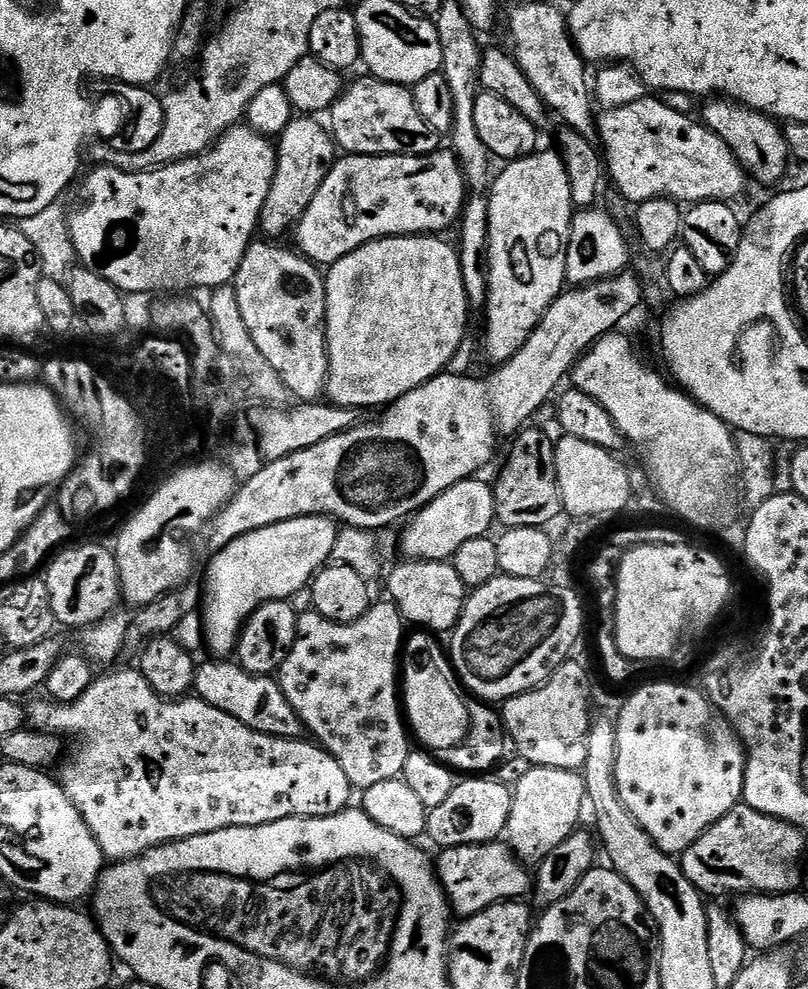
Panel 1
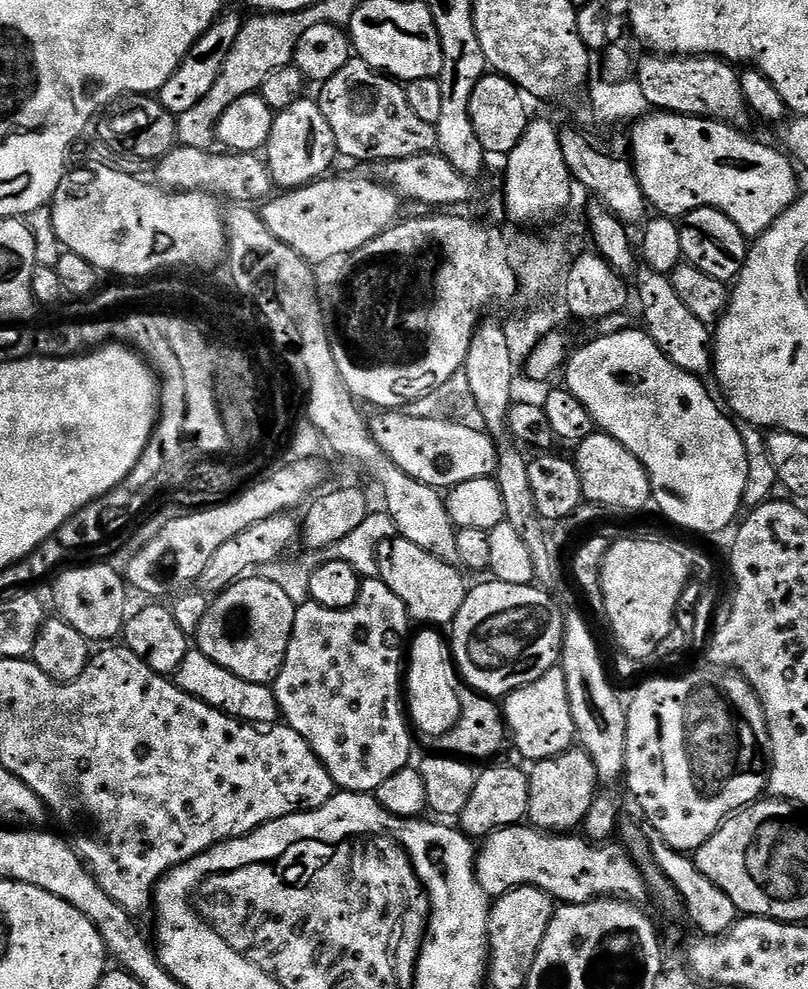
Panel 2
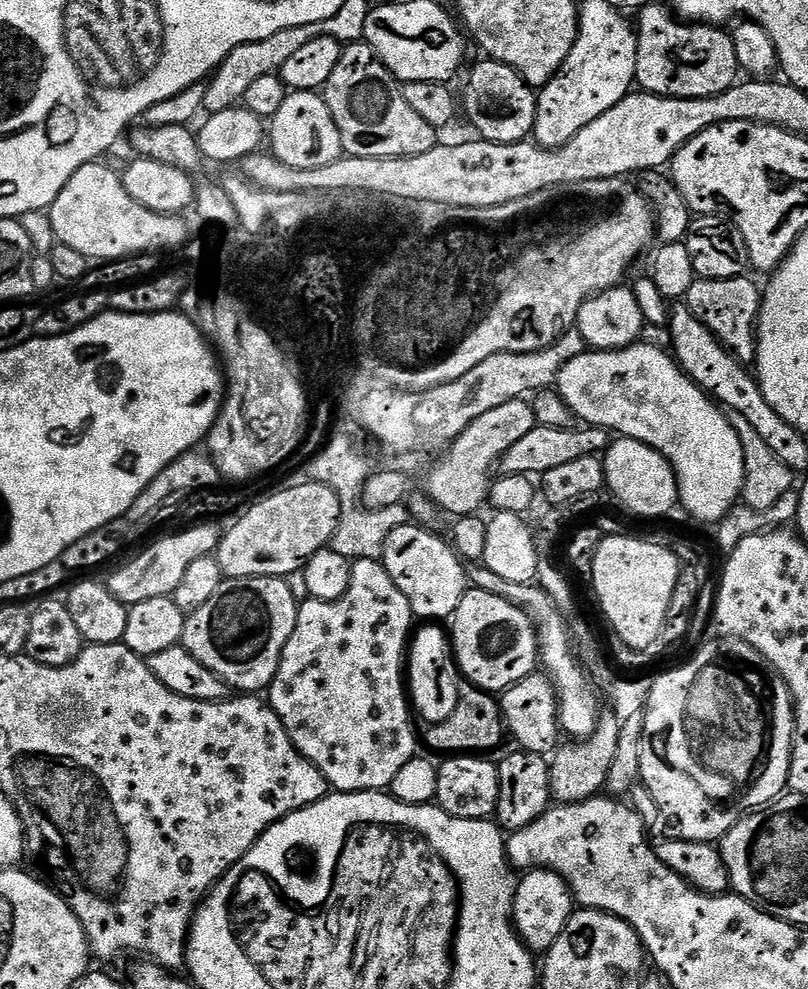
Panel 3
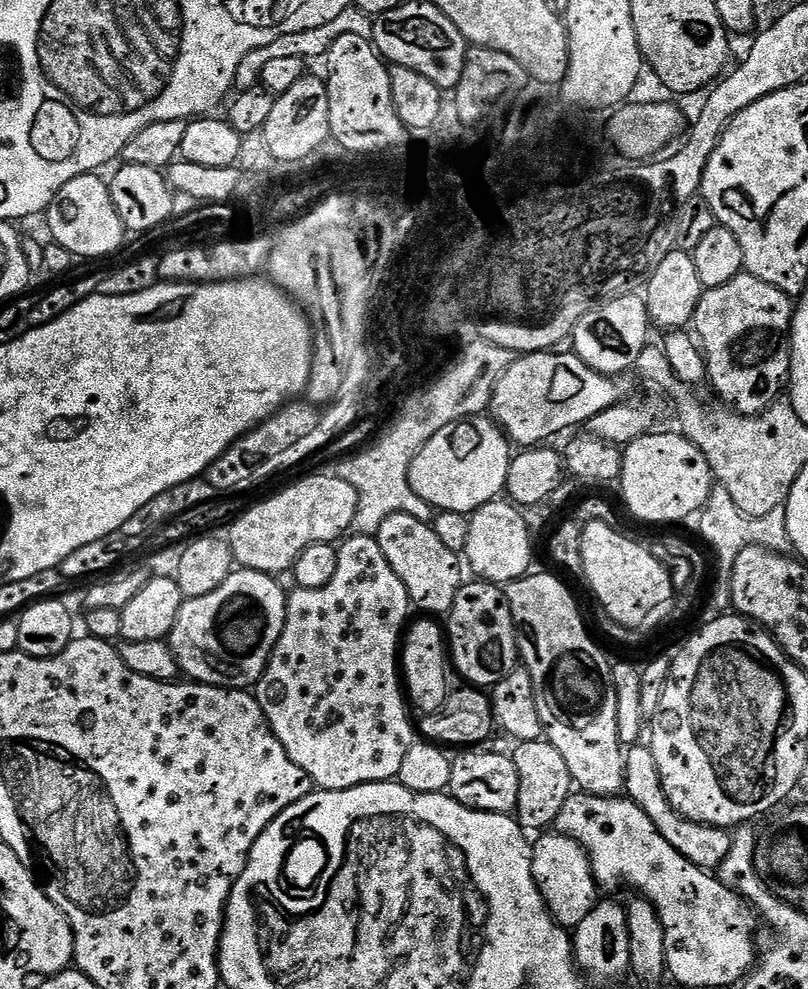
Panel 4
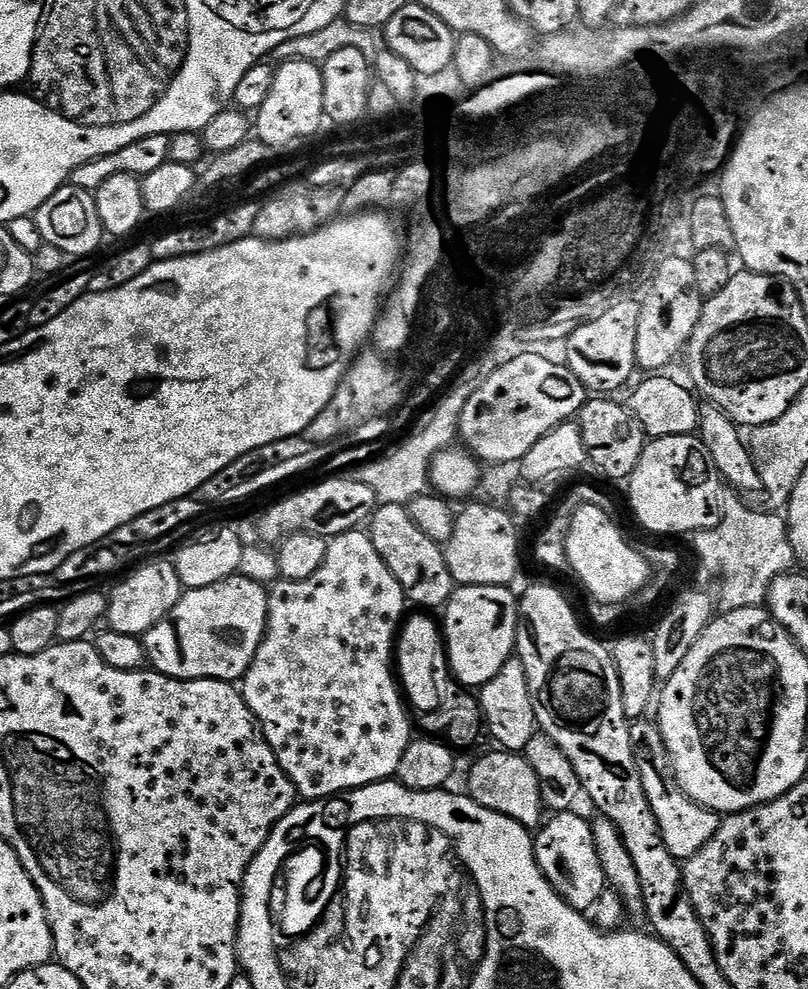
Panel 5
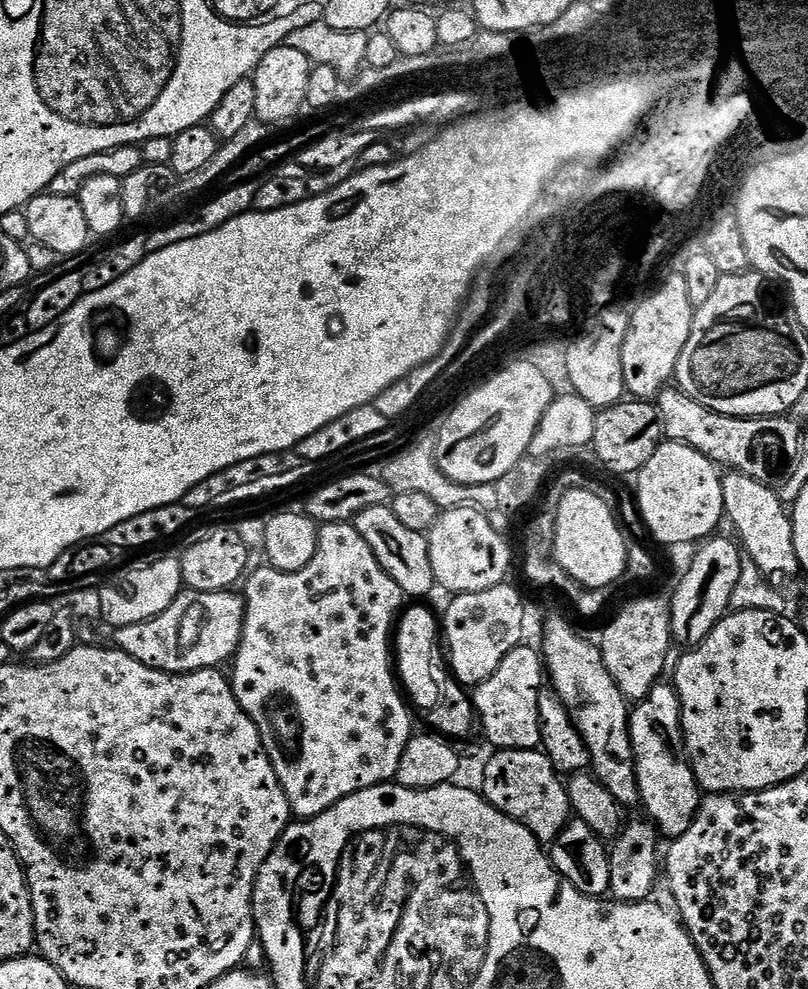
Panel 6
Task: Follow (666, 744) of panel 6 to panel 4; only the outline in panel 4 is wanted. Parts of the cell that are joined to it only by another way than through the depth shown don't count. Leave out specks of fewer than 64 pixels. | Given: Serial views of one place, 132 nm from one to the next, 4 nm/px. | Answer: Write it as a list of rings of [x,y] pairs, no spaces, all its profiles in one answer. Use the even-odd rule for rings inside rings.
[[[639,742],[627,749],[624,758],[624,792],[627,799],[646,810],[650,822],[658,826],[658,834],[662,834],[662,838],[666,838],[666,842],[670,842],[670,846],[674,846],[674,850],[682,854],[682,858],[705,870],[719,869],[720,863],[730,852],[732,832],[726,828],[715,828],[709,824],[687,820],[685,816],[678,814],[678,810],[674,810],[674,806],[670,806],[658,774],[658,762],[654,762],[654,754],[647,743]]]

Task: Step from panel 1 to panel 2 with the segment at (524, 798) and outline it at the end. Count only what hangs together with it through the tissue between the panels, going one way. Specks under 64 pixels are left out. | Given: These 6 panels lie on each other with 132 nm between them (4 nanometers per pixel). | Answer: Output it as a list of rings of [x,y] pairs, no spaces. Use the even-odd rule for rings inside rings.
[[[581,748],[568,749],[552,759],[537,761],[528,773],[529,823],[533,827],[551,832],[570,832],[577,829],[583,823],[587,810],[590,810],[593,798],[598,795],[596,787],[600,784],[594,762],[586,751]]]

